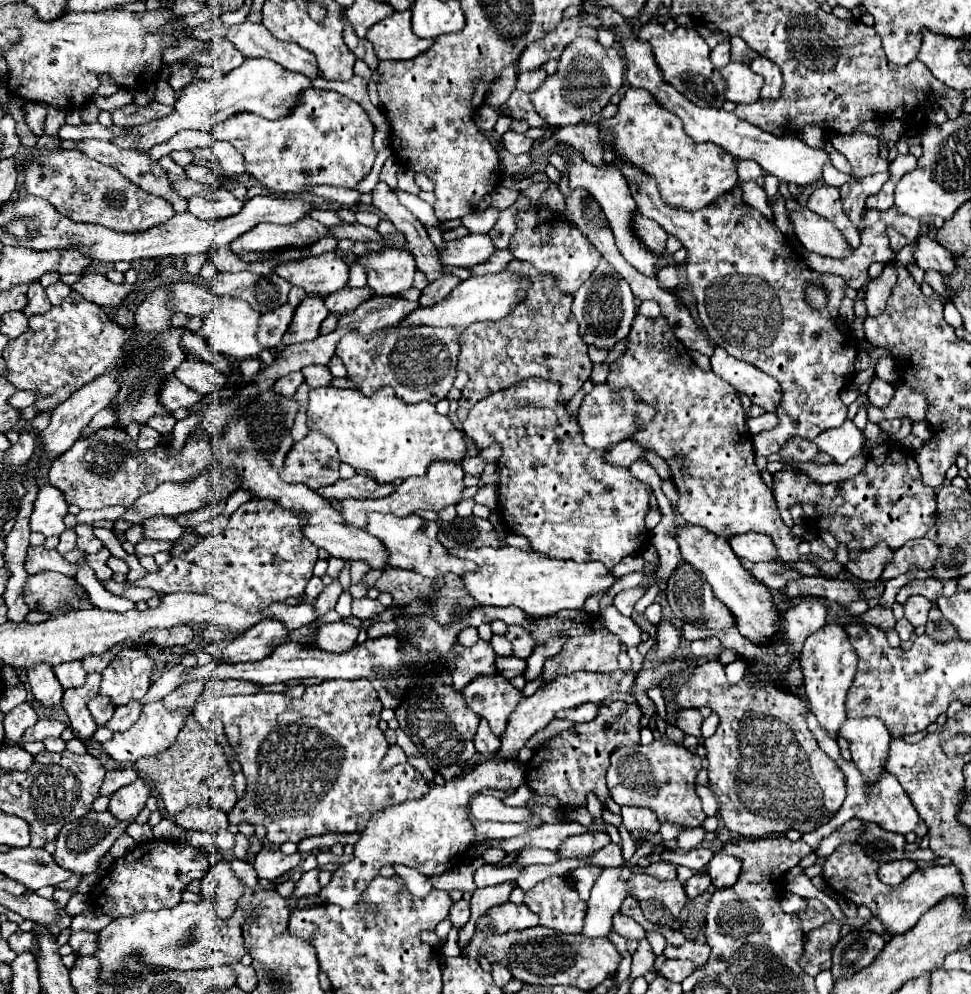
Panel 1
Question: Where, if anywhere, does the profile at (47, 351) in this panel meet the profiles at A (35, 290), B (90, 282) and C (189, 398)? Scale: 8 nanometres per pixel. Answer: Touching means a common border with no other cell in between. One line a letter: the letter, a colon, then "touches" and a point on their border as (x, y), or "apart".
A: touches (40, 313)
B: touches (88, 300)
C: touches (159, 395)

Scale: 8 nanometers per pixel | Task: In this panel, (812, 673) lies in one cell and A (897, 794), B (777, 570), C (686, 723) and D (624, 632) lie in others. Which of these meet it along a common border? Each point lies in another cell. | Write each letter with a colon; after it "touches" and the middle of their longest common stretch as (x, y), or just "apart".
A: touches (821, 726)
B: apart
C: apart
D: apart

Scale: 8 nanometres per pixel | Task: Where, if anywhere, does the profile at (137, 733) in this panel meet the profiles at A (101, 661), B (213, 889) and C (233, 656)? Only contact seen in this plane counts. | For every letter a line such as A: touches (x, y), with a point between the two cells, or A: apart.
A: apart
B: apart
C: apart

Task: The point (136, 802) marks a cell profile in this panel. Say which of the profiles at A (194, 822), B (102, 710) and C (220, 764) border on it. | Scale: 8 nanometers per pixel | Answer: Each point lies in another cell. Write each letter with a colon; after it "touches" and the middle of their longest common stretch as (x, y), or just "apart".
A: apart
B: apart
C: touches (145, 780)

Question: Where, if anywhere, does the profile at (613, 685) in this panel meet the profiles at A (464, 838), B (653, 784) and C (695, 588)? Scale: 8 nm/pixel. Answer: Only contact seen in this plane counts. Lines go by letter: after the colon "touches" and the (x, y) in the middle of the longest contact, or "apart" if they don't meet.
A: touches (503, 759)
B: apart
C: apart

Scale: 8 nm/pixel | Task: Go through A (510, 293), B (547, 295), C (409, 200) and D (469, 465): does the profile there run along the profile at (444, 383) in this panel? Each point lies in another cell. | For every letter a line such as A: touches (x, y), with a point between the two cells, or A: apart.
A: touches (430, 326)
B: touches (459, 348)
C: apart
D: apart

